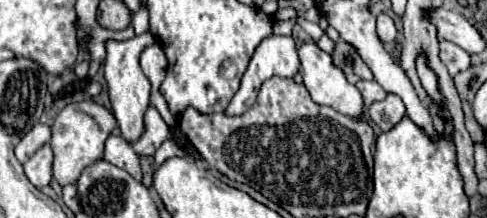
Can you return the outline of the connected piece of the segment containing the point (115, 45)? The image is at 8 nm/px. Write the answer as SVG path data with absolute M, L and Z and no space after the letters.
M151 32L144 33L140 37L128 39L128 41L108 41L106 51L108 57L104 61L104 77L106 85L110 91L110 103L112 103L112 113L118 119L118 125L122 129L122 137L128 143L134 143L140 139L144 133L144 113L150 105L151 85L148 77L142 73L138 60L144 48L154 42L155 38Z

